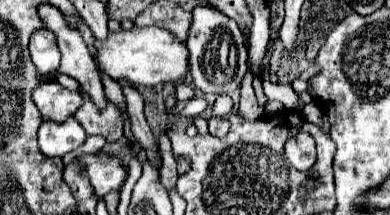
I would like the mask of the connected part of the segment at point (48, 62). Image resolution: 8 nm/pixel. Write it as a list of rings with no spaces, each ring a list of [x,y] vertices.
[[[43,28],[35,32],[35,36],[31,36],[31,60],[43,74],[55,72],[59,68],[61,54],[59,54],[57,38],[51,30]]]

